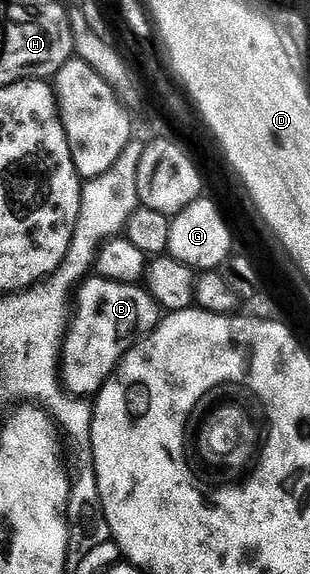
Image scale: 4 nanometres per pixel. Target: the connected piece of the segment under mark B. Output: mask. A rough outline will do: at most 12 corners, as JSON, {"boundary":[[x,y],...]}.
{"boundary":[[84,280],[63,340],[67,391],[90,398],[159,304],[146,288]]}

